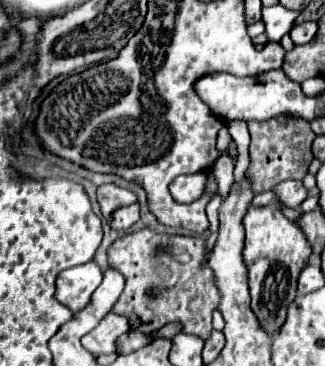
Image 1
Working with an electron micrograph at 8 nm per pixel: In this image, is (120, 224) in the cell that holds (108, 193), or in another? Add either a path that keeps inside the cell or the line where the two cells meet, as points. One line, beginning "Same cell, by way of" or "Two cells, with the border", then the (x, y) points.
Two cells, with the border (109, 221), (111, 220), (111, 214), (115, 210), (123, 206), (130, 206), (131, 204), (138, 202)

